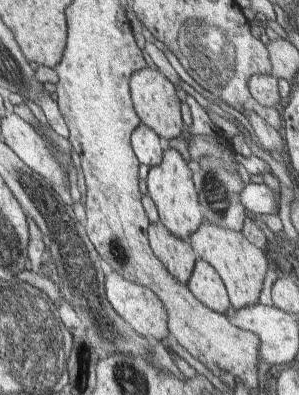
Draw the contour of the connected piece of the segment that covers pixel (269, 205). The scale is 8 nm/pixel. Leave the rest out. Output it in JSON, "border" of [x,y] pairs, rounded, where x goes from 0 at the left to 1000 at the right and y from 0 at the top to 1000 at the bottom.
{"border":[[[833,463],[803,494],[806,514],[829,532],[829,542],[926,542],[933,537],[936,499],[913,489],[886,466]]]}

